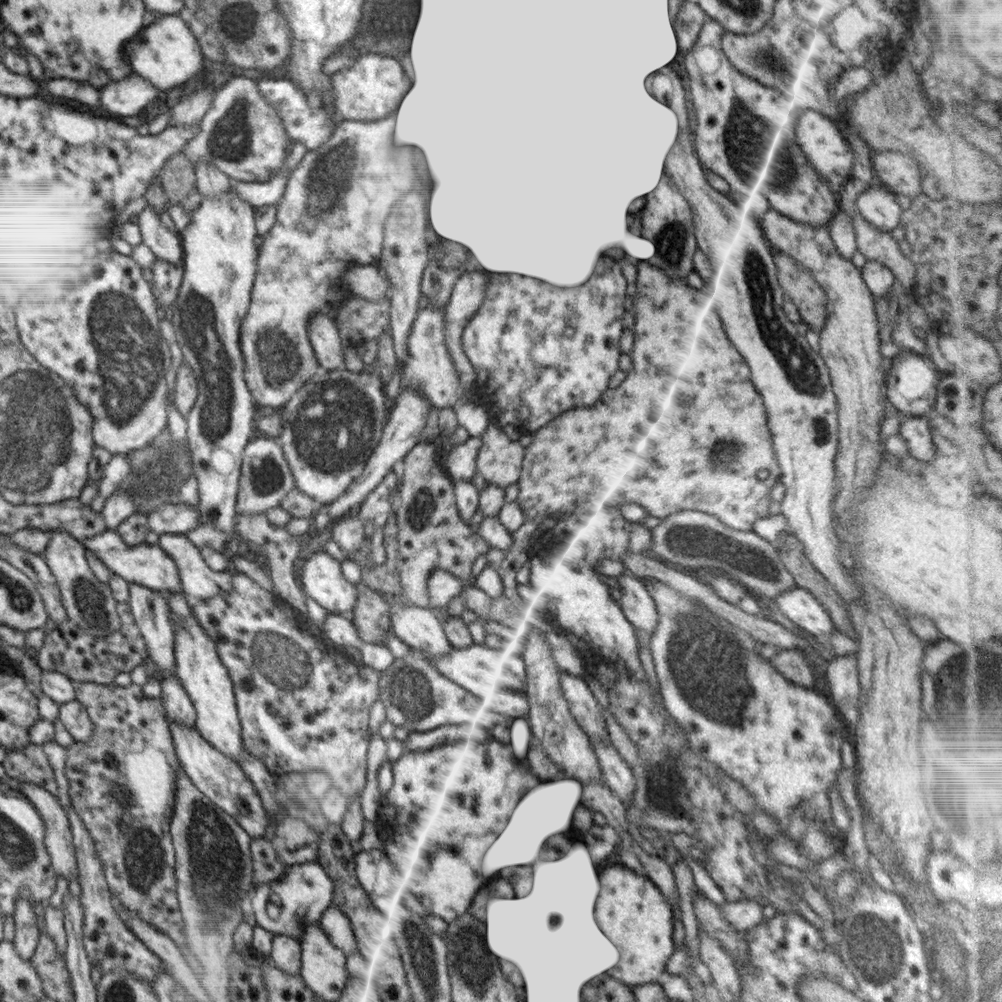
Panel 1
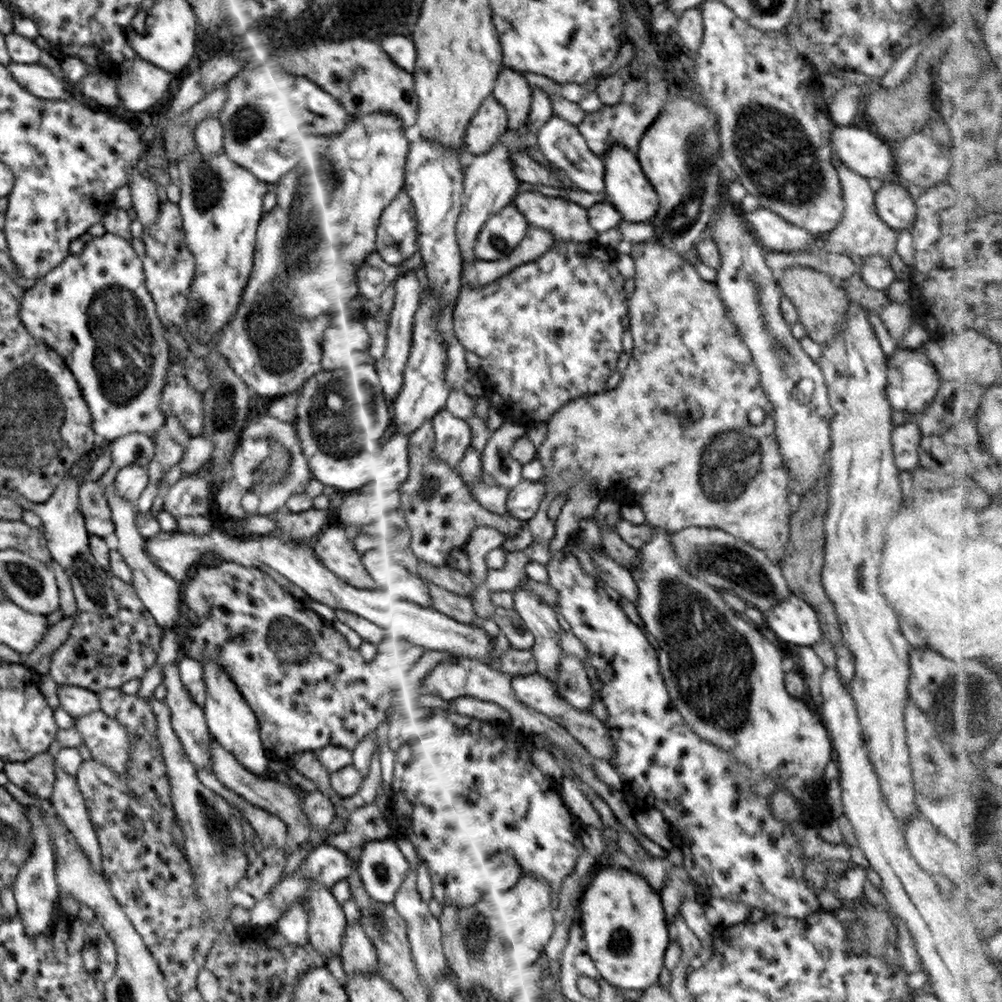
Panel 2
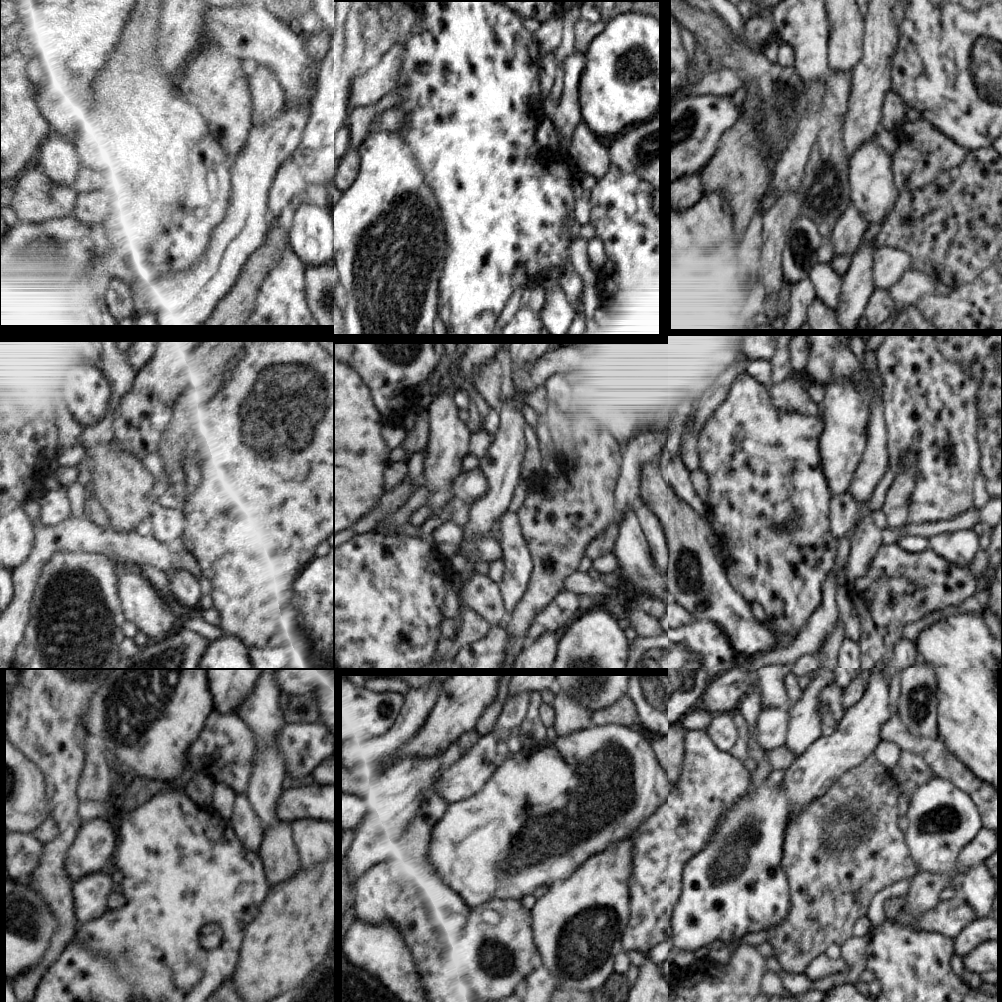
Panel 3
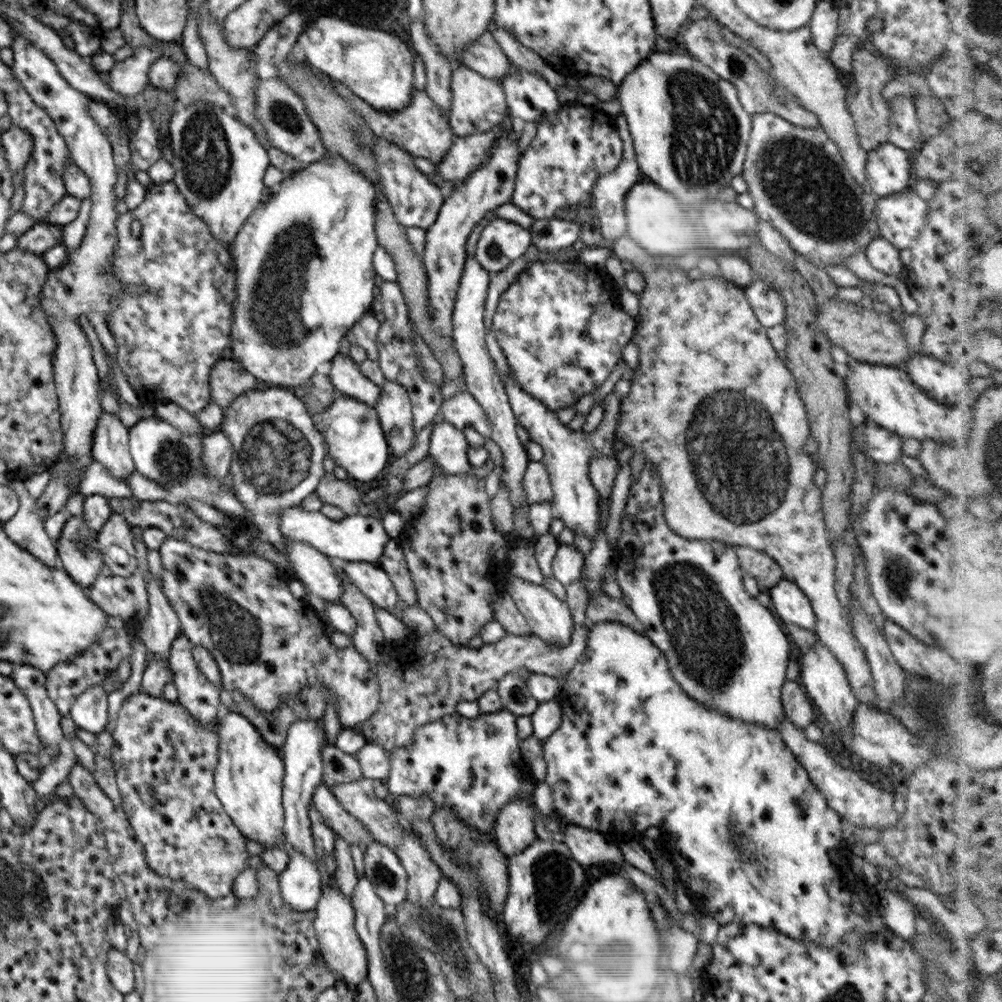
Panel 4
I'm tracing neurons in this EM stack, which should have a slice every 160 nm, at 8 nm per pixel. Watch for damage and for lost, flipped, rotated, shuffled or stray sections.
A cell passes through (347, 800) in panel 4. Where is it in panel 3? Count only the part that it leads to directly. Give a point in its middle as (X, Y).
(777, 221)

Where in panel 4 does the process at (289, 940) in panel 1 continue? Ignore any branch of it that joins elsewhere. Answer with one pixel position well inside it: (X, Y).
(300, 884)

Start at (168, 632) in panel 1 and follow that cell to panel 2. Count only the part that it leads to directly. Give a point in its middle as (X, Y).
(161, 595)

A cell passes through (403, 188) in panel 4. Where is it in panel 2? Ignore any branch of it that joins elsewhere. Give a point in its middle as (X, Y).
(319, 113)

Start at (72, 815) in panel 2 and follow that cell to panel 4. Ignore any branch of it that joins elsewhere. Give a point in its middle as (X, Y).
(32, 682)

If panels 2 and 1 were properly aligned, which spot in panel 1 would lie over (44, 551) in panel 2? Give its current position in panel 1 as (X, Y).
(35, 556)

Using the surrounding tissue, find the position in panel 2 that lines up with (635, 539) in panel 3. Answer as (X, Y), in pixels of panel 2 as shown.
(373, 562)

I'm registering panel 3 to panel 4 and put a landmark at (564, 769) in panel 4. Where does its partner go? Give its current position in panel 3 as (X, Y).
(578, 240)

